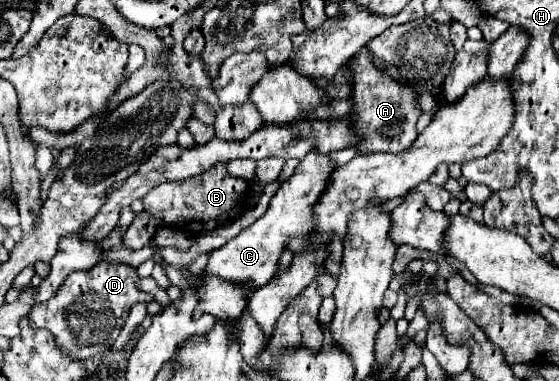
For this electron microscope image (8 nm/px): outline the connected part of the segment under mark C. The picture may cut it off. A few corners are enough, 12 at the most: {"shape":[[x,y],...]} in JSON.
{"shape":[[316,151],[268,211],[212,251],[200,275],[268,283],[290,237],[310,231],[334,171]]}

